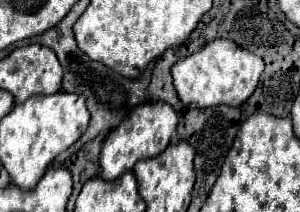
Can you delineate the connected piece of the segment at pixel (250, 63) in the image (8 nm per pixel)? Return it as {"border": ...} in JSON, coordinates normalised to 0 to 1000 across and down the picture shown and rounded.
{"border":[[[717,184],[690,203],[670,241],[597,278],[577,325],[577,401],[597,448],[597,467],[617,495],[650,495],[650,505],[710,505],[710,495],[803,495],[817,486],[850,410],[857,382],[877,344],[877,288],[870,269],[803,231],[763,184]]]}

